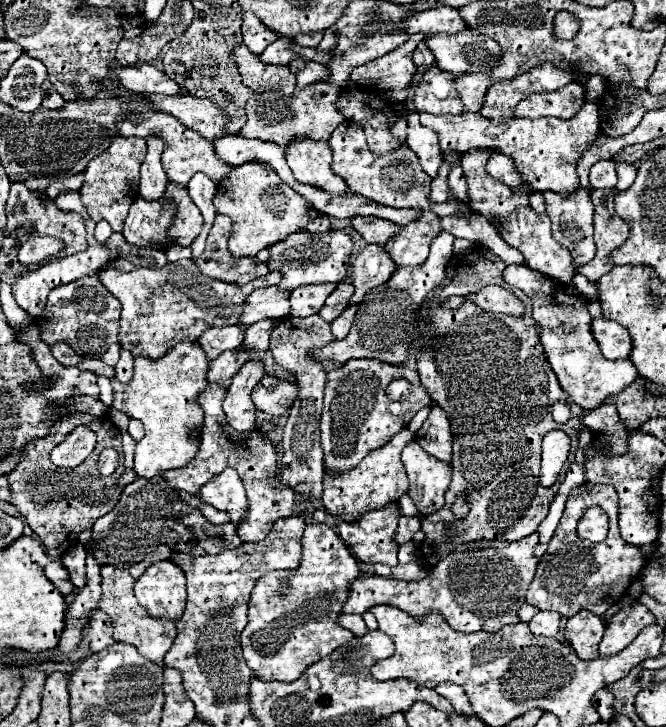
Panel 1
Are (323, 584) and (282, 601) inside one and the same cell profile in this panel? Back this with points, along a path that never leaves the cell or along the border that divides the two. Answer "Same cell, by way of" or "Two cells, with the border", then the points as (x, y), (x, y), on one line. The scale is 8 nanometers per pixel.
Same cell, by way of (304, 597)

